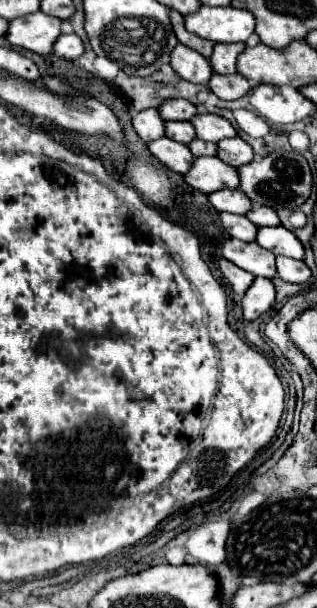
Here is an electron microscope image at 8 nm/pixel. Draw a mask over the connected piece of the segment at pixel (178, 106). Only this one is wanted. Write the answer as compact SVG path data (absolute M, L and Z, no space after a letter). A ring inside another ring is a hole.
M166 99L160 103L158 113L164 121L188 121L196 115L196 107L192 107L186 99Z

